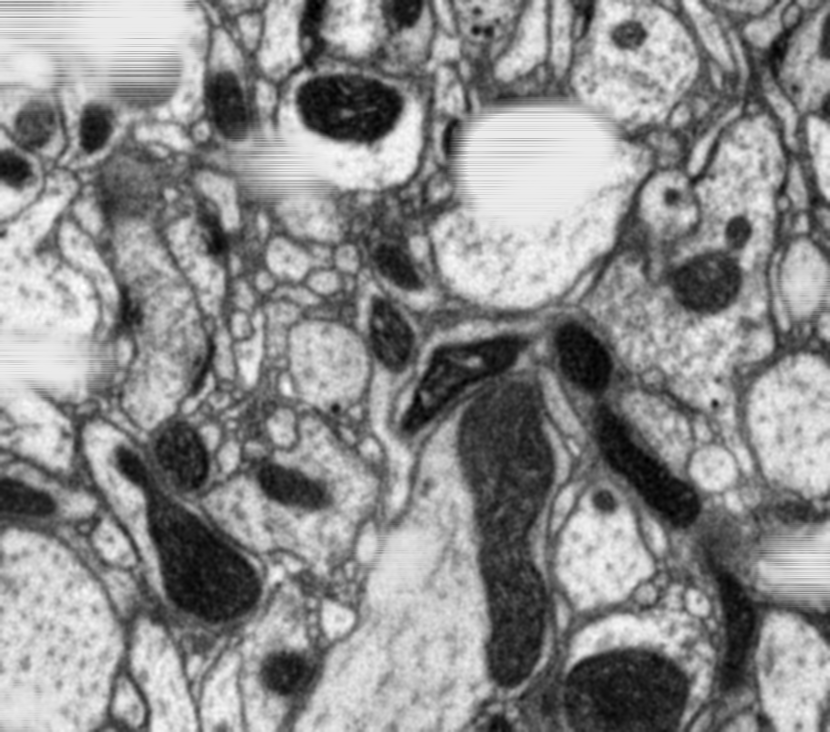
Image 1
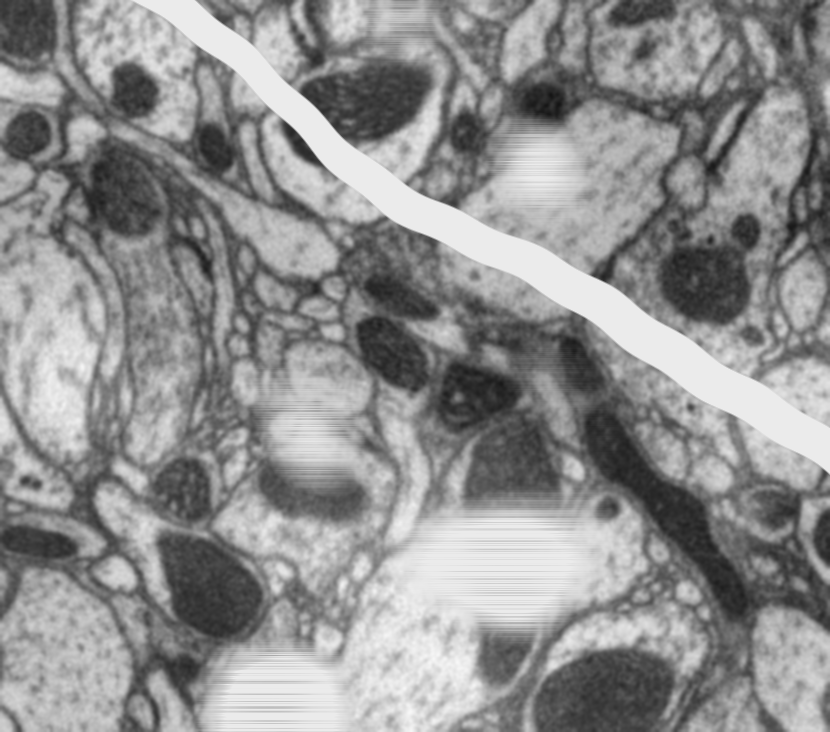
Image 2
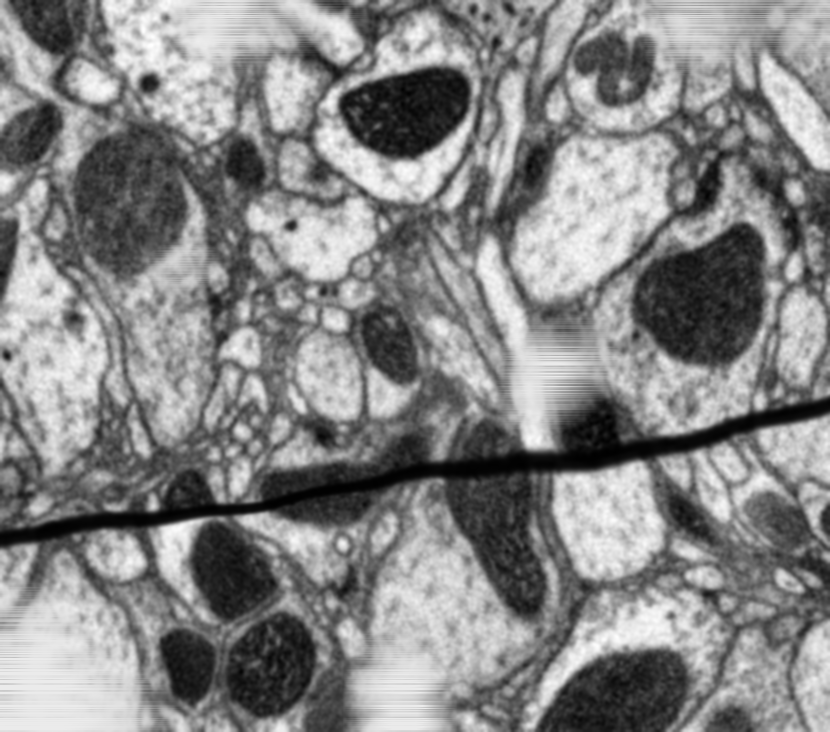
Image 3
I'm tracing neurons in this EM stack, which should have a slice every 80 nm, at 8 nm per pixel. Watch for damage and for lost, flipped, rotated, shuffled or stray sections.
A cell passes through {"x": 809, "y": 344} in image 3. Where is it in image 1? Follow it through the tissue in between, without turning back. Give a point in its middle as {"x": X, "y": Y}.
{"x": 804, "y": 275}

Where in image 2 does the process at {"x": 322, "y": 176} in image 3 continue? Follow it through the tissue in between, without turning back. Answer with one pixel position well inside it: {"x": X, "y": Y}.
{"x": 258, "y": 173}

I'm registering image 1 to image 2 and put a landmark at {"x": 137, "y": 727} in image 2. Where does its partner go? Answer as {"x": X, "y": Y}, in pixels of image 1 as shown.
{"x": 127, "y": 723}

